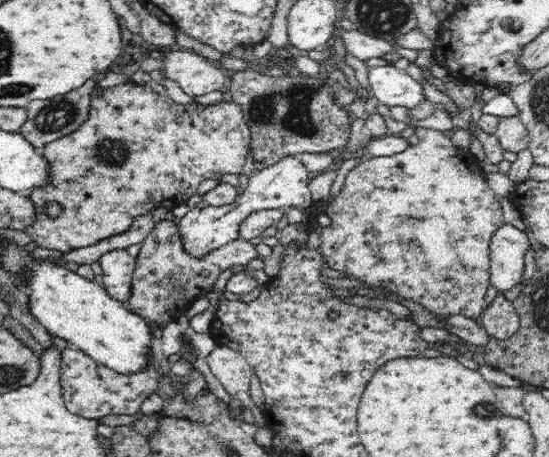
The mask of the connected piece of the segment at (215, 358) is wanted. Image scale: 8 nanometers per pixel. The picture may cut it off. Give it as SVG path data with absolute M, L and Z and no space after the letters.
M217 345L206 357L206 361L223 389L233 396L235 401L251 409L255 423L263 425L262 409L257 408L249 398L249 382L254 374L250 363L240 353Z

